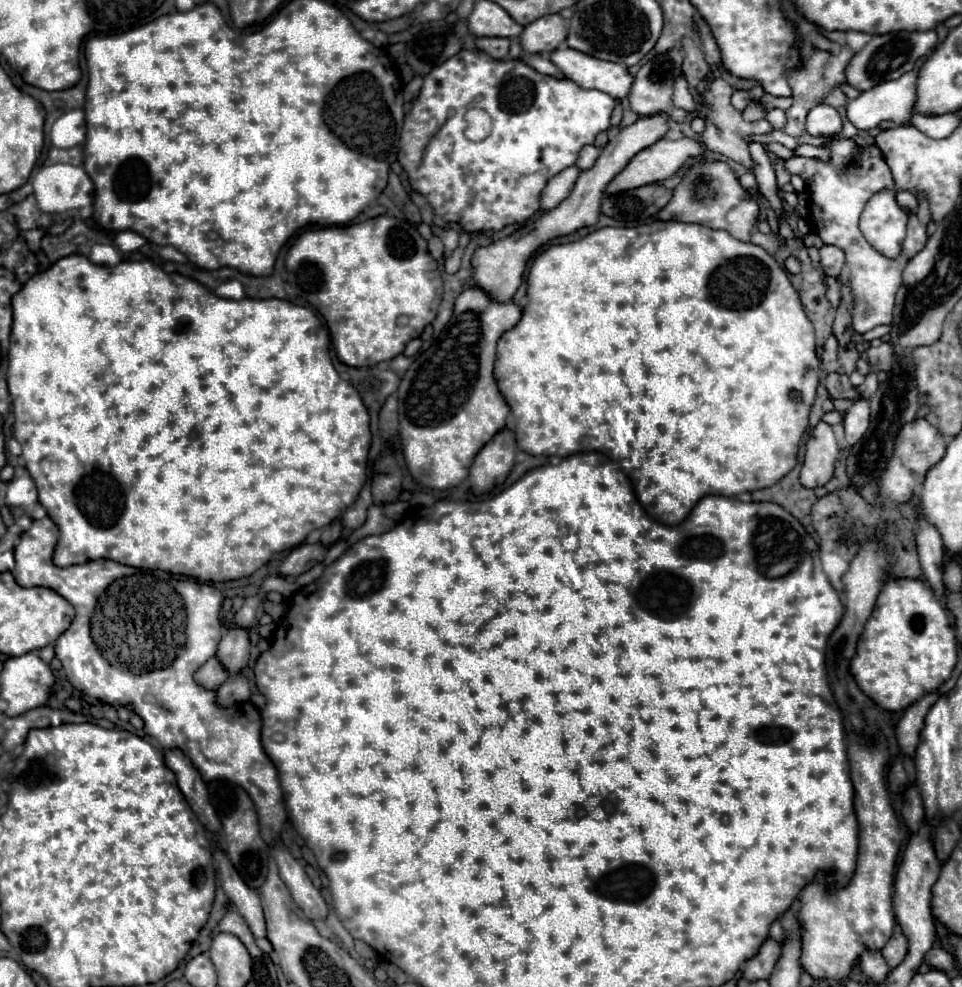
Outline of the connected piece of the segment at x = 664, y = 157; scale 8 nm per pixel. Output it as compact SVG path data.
M660 138L656 144L644 148L642 152L638 152L630 162L628 166L608 184L606 192L608 194L614 194L614 192L622 192L622 190L632 190L632 188L640 188L640 186L646 186L646 184L654 184L654 182L662 182L670 176L674 176L682 164L688 160L688 158L698 158L702 156L706 150L706 146L696 140L696 138L680 138L680 140L668 140L668 138Z

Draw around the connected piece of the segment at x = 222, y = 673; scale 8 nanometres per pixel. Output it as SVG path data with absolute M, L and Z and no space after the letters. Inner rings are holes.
M210 658L206 664L202 664L194 672L194 680L204 686L206 690L216 690L220 688L228 678L228 672L222 668L222 664L216 658Z

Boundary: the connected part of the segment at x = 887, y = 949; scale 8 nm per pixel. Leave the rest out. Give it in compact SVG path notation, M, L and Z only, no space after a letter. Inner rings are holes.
M896 930L888 940L888 944L882 948L882 956L890 968L896 968L906 958L906 954L908 954L908 940L900 930Z

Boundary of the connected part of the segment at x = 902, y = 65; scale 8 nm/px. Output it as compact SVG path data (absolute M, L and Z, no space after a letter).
M928 30L928 32L892 32L892 34L880 34L874 36L864 50L860 50L852 62L846 68L846 80L848 84L860 88L860 90L868 90L880 82L886 80L896 80L898 76L910 72L916 64L916 60L920 60L922 56L926 56L934 46L938 44L938 34L936 30Z

